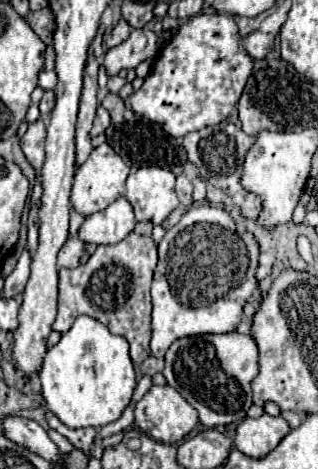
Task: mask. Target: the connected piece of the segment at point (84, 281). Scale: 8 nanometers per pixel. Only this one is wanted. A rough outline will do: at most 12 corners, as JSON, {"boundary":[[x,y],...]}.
{"boundary":[[131,232],[59,270],[53,330],[87,314],[149,356],[157,244]]}

